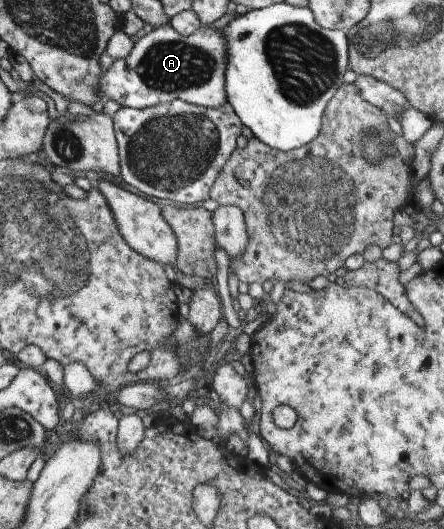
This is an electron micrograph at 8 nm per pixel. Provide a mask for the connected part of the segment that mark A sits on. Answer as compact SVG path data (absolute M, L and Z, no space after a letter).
M168 23L154 27L151 32L134 42L125 58L114 59L107 70L102 70L95 86L97 98L101 102L112 100L120 107L132 109L144 109L175 99L201 108L216 109L223 106L227 102L225 92L227 53L225 35L221 30L212 30L208 25L201 25L192 35L180 35Z

